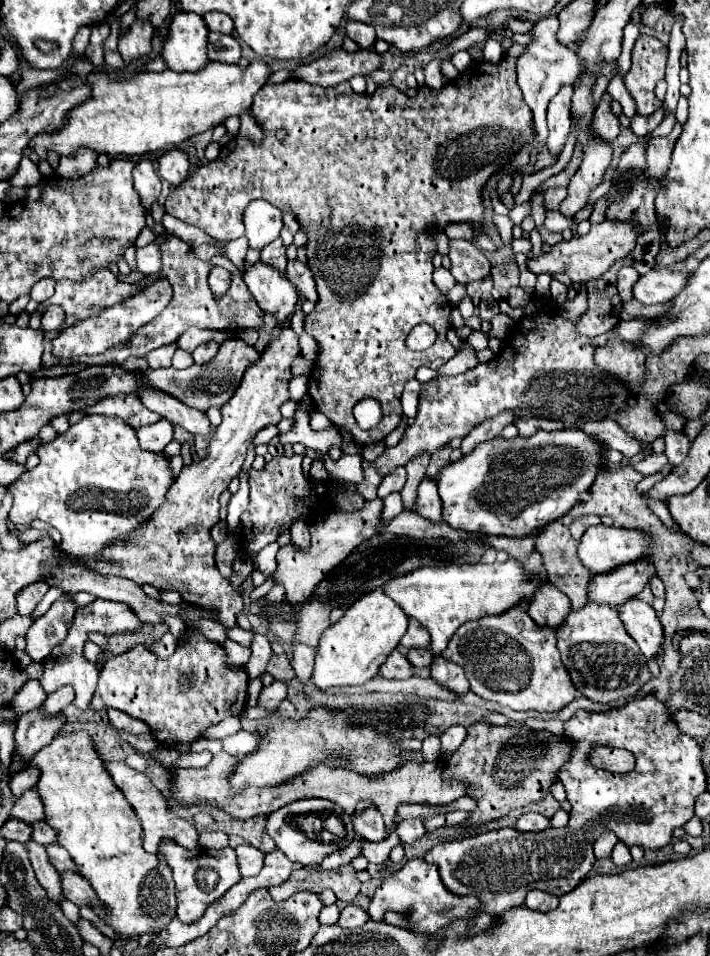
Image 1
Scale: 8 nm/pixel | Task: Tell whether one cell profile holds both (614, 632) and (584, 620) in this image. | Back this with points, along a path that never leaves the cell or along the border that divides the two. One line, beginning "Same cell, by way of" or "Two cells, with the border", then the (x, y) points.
Same cell, by way of (598, 628)

